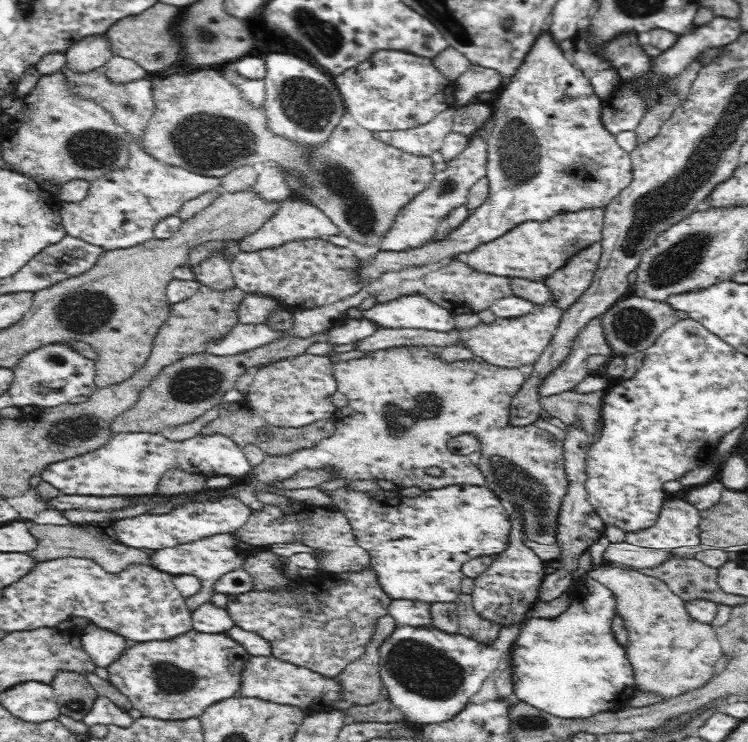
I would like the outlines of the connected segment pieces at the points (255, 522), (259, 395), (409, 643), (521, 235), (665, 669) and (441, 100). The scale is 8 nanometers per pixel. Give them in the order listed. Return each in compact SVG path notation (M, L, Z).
M292 501L287 505L268 504L262 512L252 511L246 525L236 531L236 534L242 542L256 548L301 542L316 550L318 554L315 557L321 567L320 572L324 575L356 573L372 568L369 553L358 545L347 516L334 508L320 507L304 501Z
M310 353L262 365L248 389L246 403L266 422L284 428L296 429L314 421L333 419L338 409L330 401L337 391L334 366L330 357Z
M512 623L501 628L494 643L480 643L460 633L447 633L432 625L413 627L397 625L394 632L379 646L381 679L388 690L389 702L412 725L432 725L437 722L450 721L469 702L471 696L480 695L482 682L495 674L500 664L502 653L517 639L522 624Z
M602 207L588 210L564 211L541 222L524 222L511 231L463 254L472 270L501 277L522 277L540 282L562 268L579 250L601 240L603 232Z
M602 565L582 576L596 579L612 590L616 606L616 614L622 615L624 625L628 629L628 643L625 652L628 653L630 665L633 667L633 678L636 689L656 692L664 698L678 697L681 694L699 689L712 680L712 672L719 662L721 644L715 627L708 623L696 622L687 613L684 600L659 578L648 576L636 570L626 570L614 566Z
M376 51L359 66L333 78L344 99L346 112L372 134L417 128L440 112L455 108L454 100L446 100L455 82L440 74L432 60L408 51Z

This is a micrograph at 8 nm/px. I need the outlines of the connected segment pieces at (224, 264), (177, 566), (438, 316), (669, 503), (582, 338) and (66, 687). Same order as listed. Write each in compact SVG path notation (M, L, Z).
M212 254L200 264L192 266L192 270L195 279L212 290L222 292L222 290L232 290L237 287L226 256L218 258Z
M232 533L216 534L214 537L203 538L202 541L172 546L172 548L168 549L154 550L150 554L150 563L152 563L152 567L161 572L166 572L166 574L174 576L194 574L202 579L203 588L194 597L185 598L187 609L192 612L210 601L214 594L212 593L212 582L228 572L240 569L240 566L244 564L245 558L239 554L238 549L235 547Z
M421 294L400 296L384 304L376 302L368 309L351 306L344 312L343 318L370 319L381 328L412 328L438 332L448 332L455 328L452 313L442 305L433 304Z
M669 499L662 505L656 525L626 533L629 544L655 550L674 551L702 545L700 511L683 499Z
M600 318L590 320L587 328L578 335L578 338L574 340L574 346L572 346L572 356L574 356L574 358L576 358L576 354L586 358L586 356L596 354L610 356L612 353L612 348L610 348L606 340Z
M60 671L52 680L60 712L74 720L90 714L98 693L84 675Z

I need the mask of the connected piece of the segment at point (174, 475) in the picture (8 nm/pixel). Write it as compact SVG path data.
M173 468L161 476L156 492L166 497L197 494L207 490L206 479L207 477L200 474L188 474L187 471Z

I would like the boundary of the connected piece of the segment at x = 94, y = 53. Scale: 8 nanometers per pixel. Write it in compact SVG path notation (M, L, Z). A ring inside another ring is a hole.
M105 33L84 37L76 41L66 52L67 64L75 72L90 72L94 68L104 67L114 56Z

